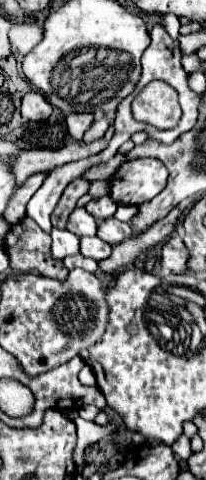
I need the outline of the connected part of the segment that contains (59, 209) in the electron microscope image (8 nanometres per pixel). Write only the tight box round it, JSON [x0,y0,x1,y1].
[54,178,90,224]

